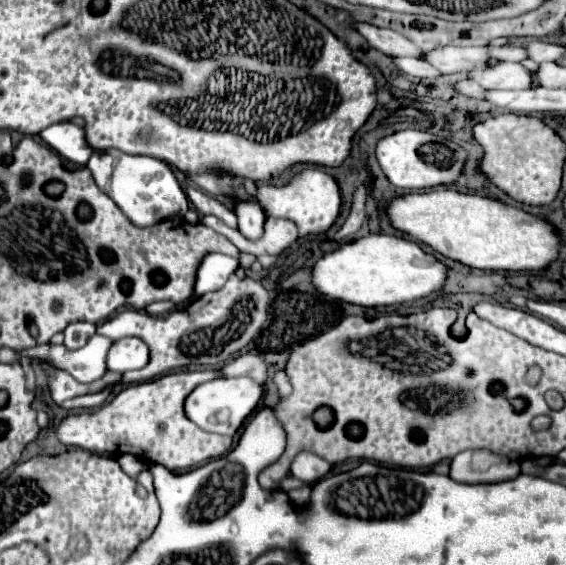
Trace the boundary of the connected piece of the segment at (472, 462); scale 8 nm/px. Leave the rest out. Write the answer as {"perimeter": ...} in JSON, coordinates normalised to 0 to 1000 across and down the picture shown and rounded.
{"perimeter":[[[816,798],[799,812],[795,844],[813,855],[883,855],[919,841],[919,823],[866,798]]]}

